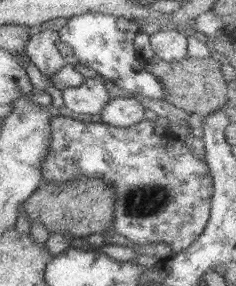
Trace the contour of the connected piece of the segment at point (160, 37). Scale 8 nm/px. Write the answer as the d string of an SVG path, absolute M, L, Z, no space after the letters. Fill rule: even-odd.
M159 29L150 35L155 56L165 61L176 61L187 56L187 34L177 29Z

